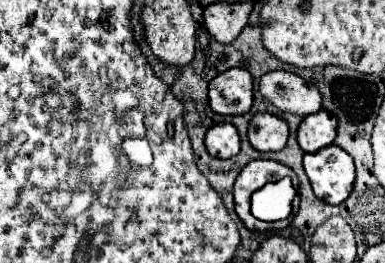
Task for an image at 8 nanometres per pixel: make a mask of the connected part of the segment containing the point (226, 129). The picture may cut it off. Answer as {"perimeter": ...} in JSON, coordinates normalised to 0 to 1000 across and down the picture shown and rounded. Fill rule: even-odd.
{"perimeter":[[[561,471],[535,502],[535,570],[556,601],[603,601],[623,570],[623,517],[603,471]]]}

